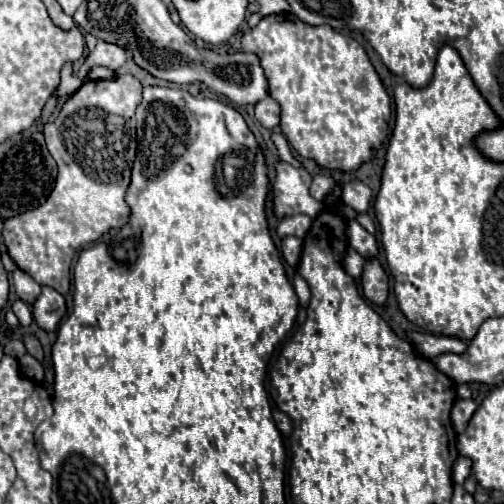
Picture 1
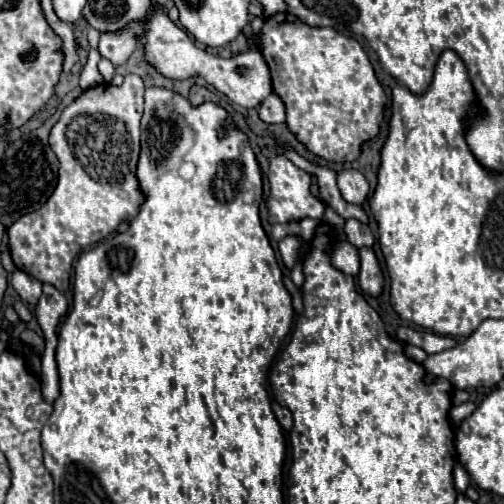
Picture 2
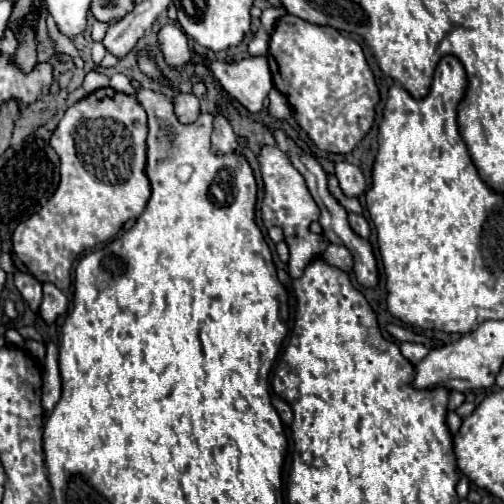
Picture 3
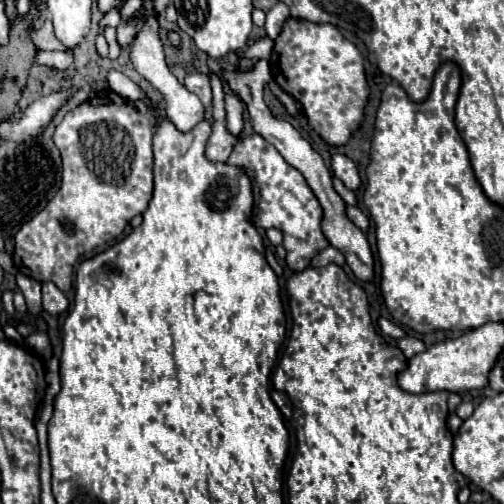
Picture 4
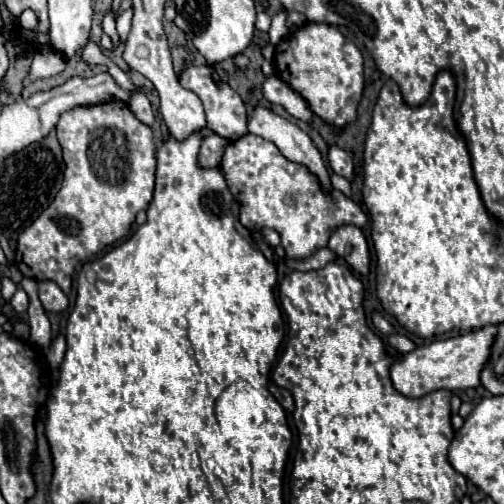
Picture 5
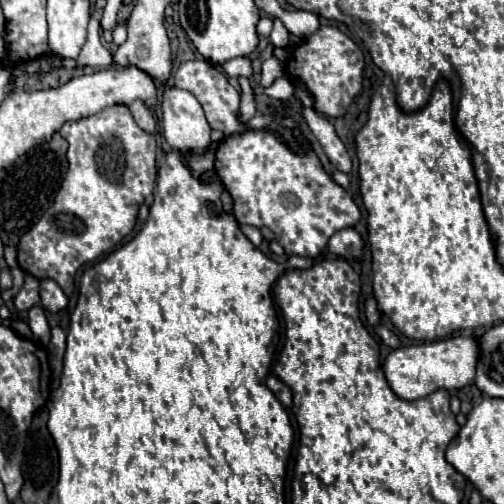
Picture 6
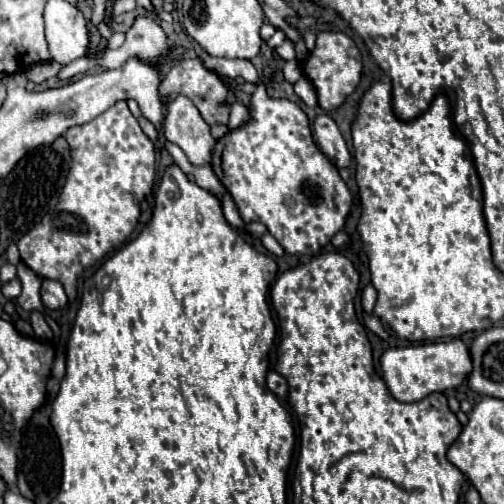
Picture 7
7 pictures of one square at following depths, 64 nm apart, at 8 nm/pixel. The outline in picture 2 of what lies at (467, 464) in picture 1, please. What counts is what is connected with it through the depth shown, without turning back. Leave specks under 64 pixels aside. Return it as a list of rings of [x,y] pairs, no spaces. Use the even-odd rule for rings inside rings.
[[[460,463],[454,467],[453,476],[456,490],[459,493],[465,493],[469,486],[470,479],[468,473]]]

